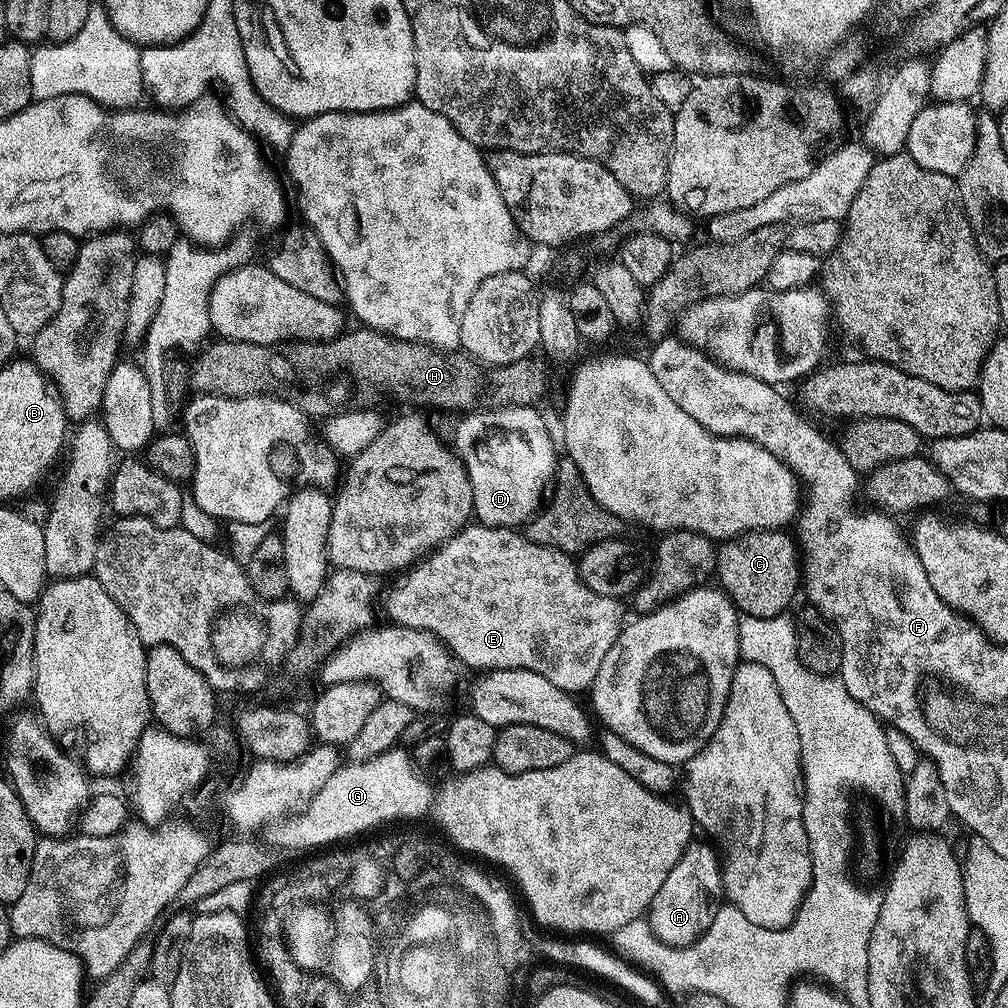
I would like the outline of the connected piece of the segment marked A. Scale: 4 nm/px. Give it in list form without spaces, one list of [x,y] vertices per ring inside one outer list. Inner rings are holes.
[[[689,843],[676,868],[666,874],[662,890],[654,894],[652,905],[646,913],[652,935],[662,943],[675,948],[685,948],[687,944],[693,944],[704,929],[710,926],[710,922],[714,922],[716,909],[721,907],[725,899],[724,873],[718,863],[717,849],[711,843],[696,843]],[[700,868],[704,868],[704,876],[700,873]]]

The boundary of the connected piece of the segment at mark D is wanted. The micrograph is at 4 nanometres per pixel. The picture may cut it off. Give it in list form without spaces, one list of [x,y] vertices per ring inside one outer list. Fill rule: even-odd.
[[[523,404],[477,410],[467,413],[457,426],[455,451],[468,473],[472,511],[479,523],[516,530],[527,525],[541,507],[546,489],[556,475],[556,460],[552,456],[552,440],[536,410]]]

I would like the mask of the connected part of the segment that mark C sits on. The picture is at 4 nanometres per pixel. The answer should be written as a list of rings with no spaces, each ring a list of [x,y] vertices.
[[[761,530],[759,532],[743,532],[730,540],[723,541],[714,552],[714,573],[718,579],[719,587],[731,597],[739,607],[749,616],[774,616],[792,600],[792,595],[798,592],[798,581],[802,572],[798,567],[798,560],[792,557],[794,552],[793,541],[782,530]]]

